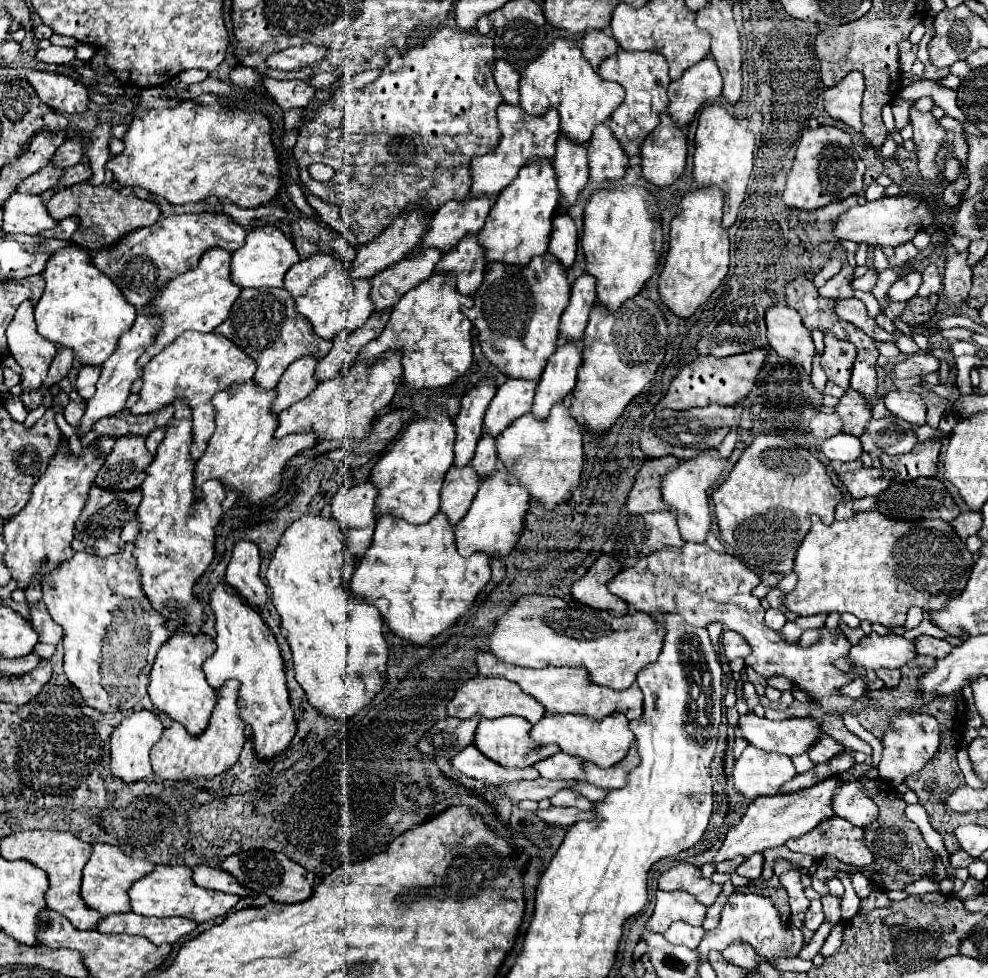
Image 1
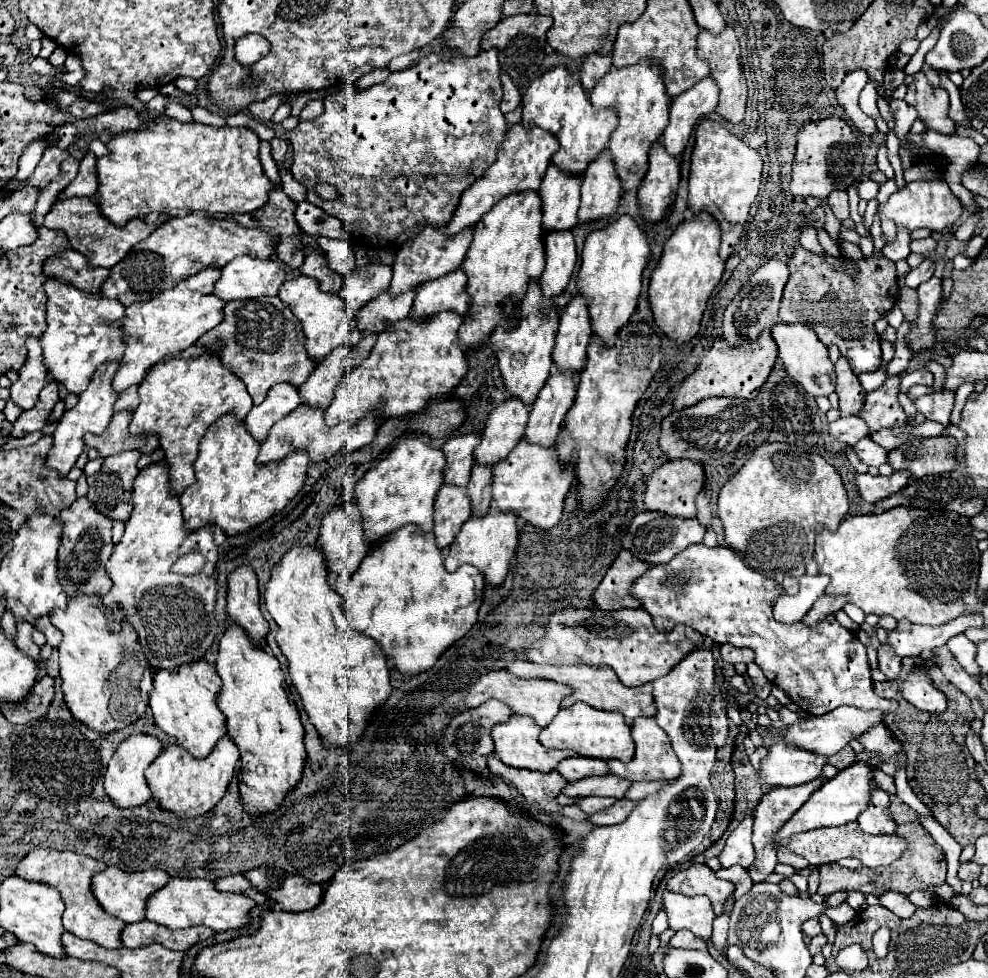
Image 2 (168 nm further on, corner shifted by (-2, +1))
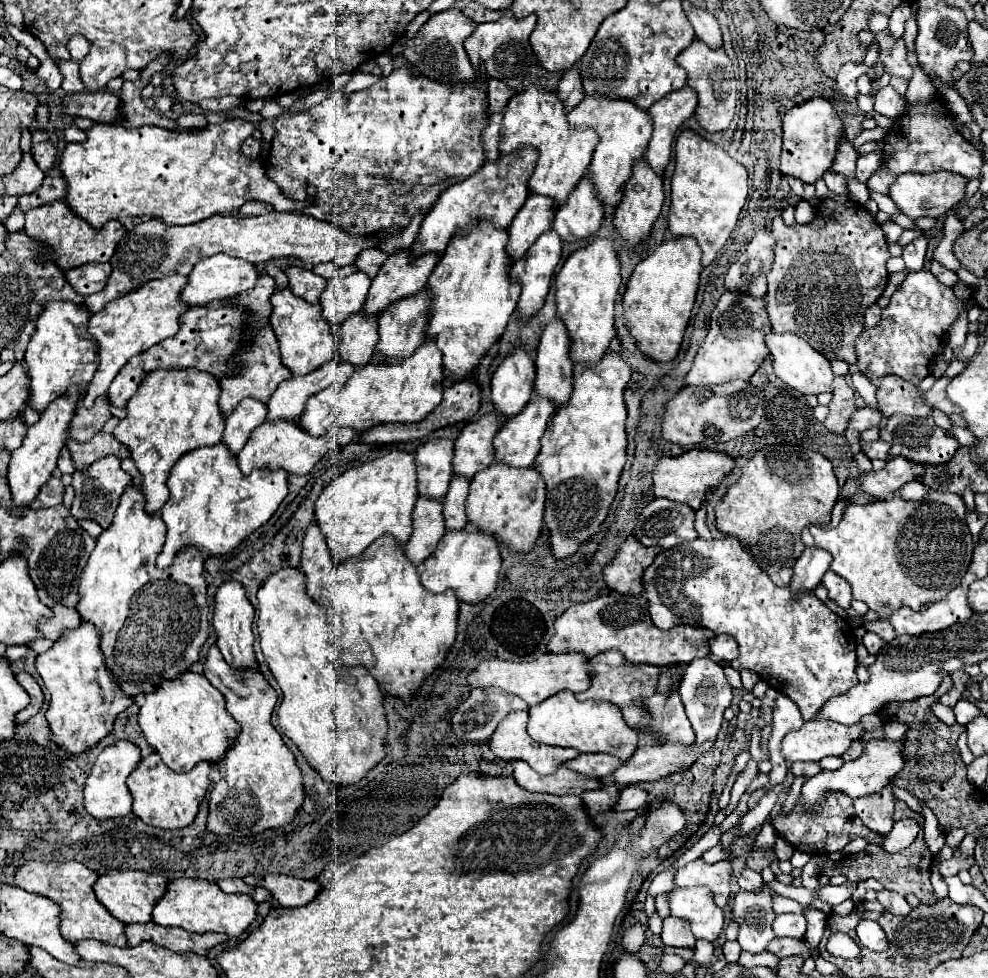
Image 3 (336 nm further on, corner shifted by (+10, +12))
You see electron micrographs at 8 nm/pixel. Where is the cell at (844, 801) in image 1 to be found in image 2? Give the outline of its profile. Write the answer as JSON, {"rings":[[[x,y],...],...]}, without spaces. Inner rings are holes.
{"rings":[[[871,790],[867,808],[859,814],[857,824],[869,834],[893,834],[895,822],[889,812],[889,794],[883,790]]]}

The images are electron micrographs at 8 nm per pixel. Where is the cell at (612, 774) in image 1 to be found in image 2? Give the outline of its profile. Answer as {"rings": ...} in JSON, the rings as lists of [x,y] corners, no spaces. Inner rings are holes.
{"rings":[[[641,718],[635,720],[635,724],[631,726],[631,734],[633,738],[639,738],[637,744],[637,752],[635,758],[627,764],[623,762],[615,762],[609,760],[609,772],[613,772],[619,778],[627,778],[633,782],[651,782],[651,780],[673,780],[673,776],[677,776],[677,772],[681,772],[681,764],[673,752],[673,748],[669,748],[669,738],[665,736],[665,732],[657,726],[657,722],[653,718]]]}

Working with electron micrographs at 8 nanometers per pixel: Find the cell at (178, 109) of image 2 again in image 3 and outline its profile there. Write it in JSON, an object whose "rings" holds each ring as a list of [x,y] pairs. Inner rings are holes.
{"rings":[[[183,113],[176,121],[177,128],[183,130],[201,129],[209,123],[203,114]]]}

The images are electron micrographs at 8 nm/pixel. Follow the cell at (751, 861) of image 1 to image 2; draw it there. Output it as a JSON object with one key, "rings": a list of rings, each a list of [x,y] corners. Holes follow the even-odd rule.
{"rings":[[[819,776],[813,782],[801,784],[801,786],[791,786],[791,788],[775,788],[763,794],[763,798],[759,800],[755,814],[753,814],[753,846],[755,846],[755,862],[751,868],[747,868],[749,876],[753,882],[763,882],[769,874],[773,874],[773,868],[777,864],[777,856],[775,856],[775,844],[773,844],[773,832],[783,824],[783,820],[787,820],[789,816],[793,816],[793,812],[797,812],[797,808],[811,796],[813,790],[817,790],[821,784],[825,782],[823,776]]]}

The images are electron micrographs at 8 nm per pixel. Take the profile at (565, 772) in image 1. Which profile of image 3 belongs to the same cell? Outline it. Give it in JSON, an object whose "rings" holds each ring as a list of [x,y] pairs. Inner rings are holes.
{"rings":[[[589,753],[589,755],[581,755],[573,761],[569,761],[569,769],[589,775],[589,777],[605,777],[611,775],[617,767],[621,765],[621,761],[613,755],[605,755],[605,753]]]}

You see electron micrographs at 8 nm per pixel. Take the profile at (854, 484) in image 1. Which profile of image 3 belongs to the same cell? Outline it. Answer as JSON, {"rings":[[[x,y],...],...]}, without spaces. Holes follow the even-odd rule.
{"rings":[[[891,457],[887,465],[881,471],[863,473],[859,477],[865,493],[885,499],[893,493],[897,493],[905,483],[919,479],[925,473],[925,465],[917,461],[909,461],[905,457]]]}

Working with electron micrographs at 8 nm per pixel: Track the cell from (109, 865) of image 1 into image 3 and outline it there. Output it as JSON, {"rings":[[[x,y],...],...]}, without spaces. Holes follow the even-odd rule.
{"rings":[[[113,871],[109,875],[101,875],[95,883],[95,895],[103,903],[103,907],[125,925],[131,923],[149,923],[153,921],[151,911],[153,905],[165,895],[167,891],[167,877],[155,873],[141,873],[141,871]]]}

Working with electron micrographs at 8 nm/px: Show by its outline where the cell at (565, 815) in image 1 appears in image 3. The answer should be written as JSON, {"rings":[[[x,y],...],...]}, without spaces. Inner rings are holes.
{"rings":[[[629,785],[621,791],[619,803],[615,811],[627,811],[627,809],[641,809],[649,801],[649,793],[641,785]]]}

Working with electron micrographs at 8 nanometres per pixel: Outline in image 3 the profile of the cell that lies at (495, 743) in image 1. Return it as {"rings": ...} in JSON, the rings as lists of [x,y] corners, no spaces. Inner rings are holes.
{"rings":[[[517,711],[517,713],[509,713],[509,717],[505,721],[501,721],[501,725],[495,729],[489,745],[491,745],[491,751],[503,759],[503,761],[527,761],[537,773],[541,775],[551,775],[557,771],[559,765],[563,765],[565,761],[571,761],[571,759],[577,759],[581,753],[577,749],[563,749],[563,747],[553,747],[553,745],[543,745],[543,743],[537,743],[529,737],[527,733],[527,713],[525,711]]]}

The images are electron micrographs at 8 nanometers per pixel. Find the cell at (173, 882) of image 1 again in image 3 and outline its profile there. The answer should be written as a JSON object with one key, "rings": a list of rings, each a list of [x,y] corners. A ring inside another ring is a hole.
{"rings":[[[177,879],[169,883],[167,895],[155,905],[153,921],[163,927],[181,927],[191,933],[223,933],[239,937],[257,917],[257,903],[247,895],[227,895],[217,883],[205,879]]]}

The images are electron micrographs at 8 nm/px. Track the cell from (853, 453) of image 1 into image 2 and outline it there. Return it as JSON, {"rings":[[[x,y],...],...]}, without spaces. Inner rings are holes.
{"rings":[[[865,438],[865,440],[859,440],[855,446],[853,446],[857,458],[867,464],[867,466],[875,466],[879,468],[885,460],[887,460],[887,452],[885,448],[881,448],[879,444],[875,444],[871,438]]]}

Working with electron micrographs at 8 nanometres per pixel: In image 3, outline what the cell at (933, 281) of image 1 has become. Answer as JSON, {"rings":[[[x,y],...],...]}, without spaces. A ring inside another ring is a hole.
{"rings":[[[931,271],[909,273],[899,289],[893,293],[889,305],[881,311],[881,321],[877,327],[863,329],[855,343],[857,367],[869,377],[869,381],[879,387],[881,377],[897,375],[907,381],[921,381],[929,375],[929,365],[943,345],[943,337],[951,323],[957,319],[959,309],[965,307],[951,287],[939,283]]]}

